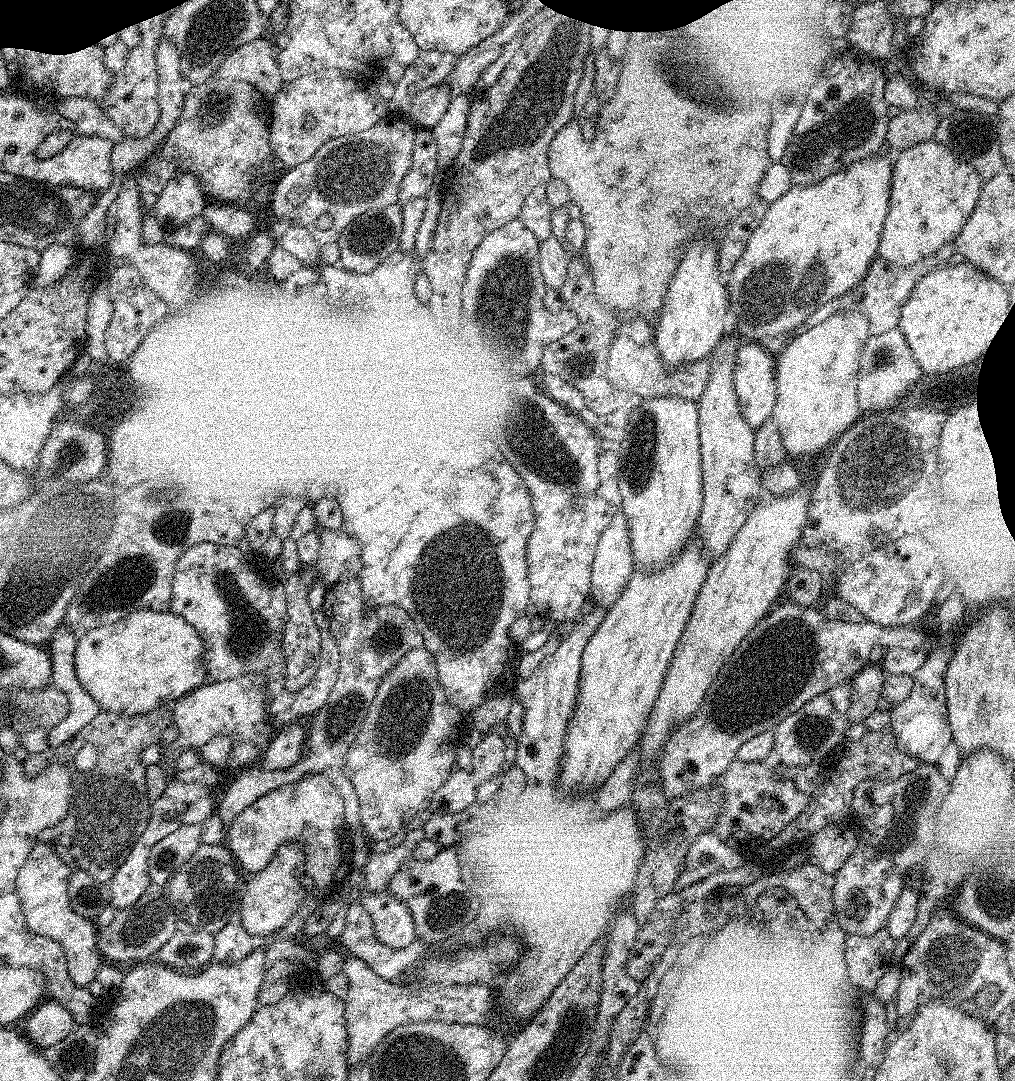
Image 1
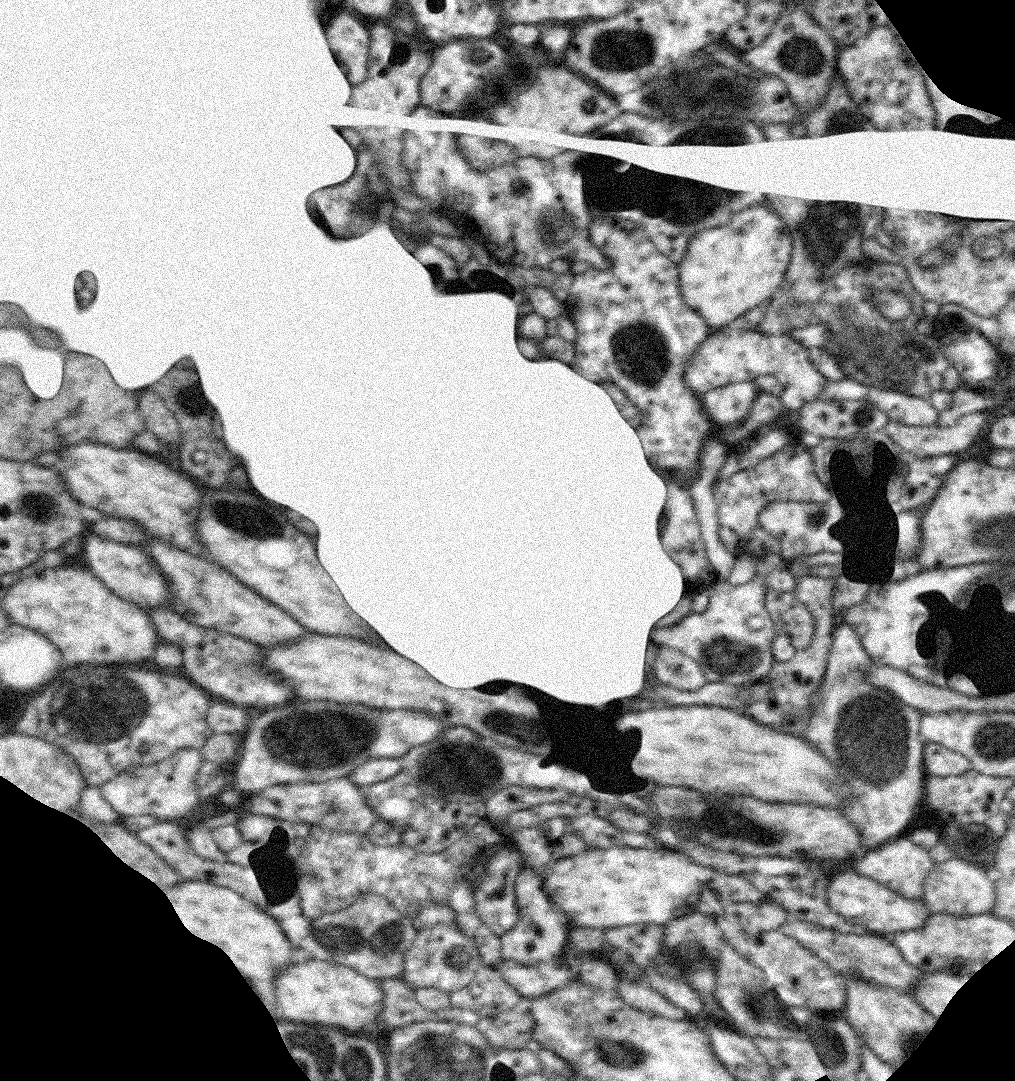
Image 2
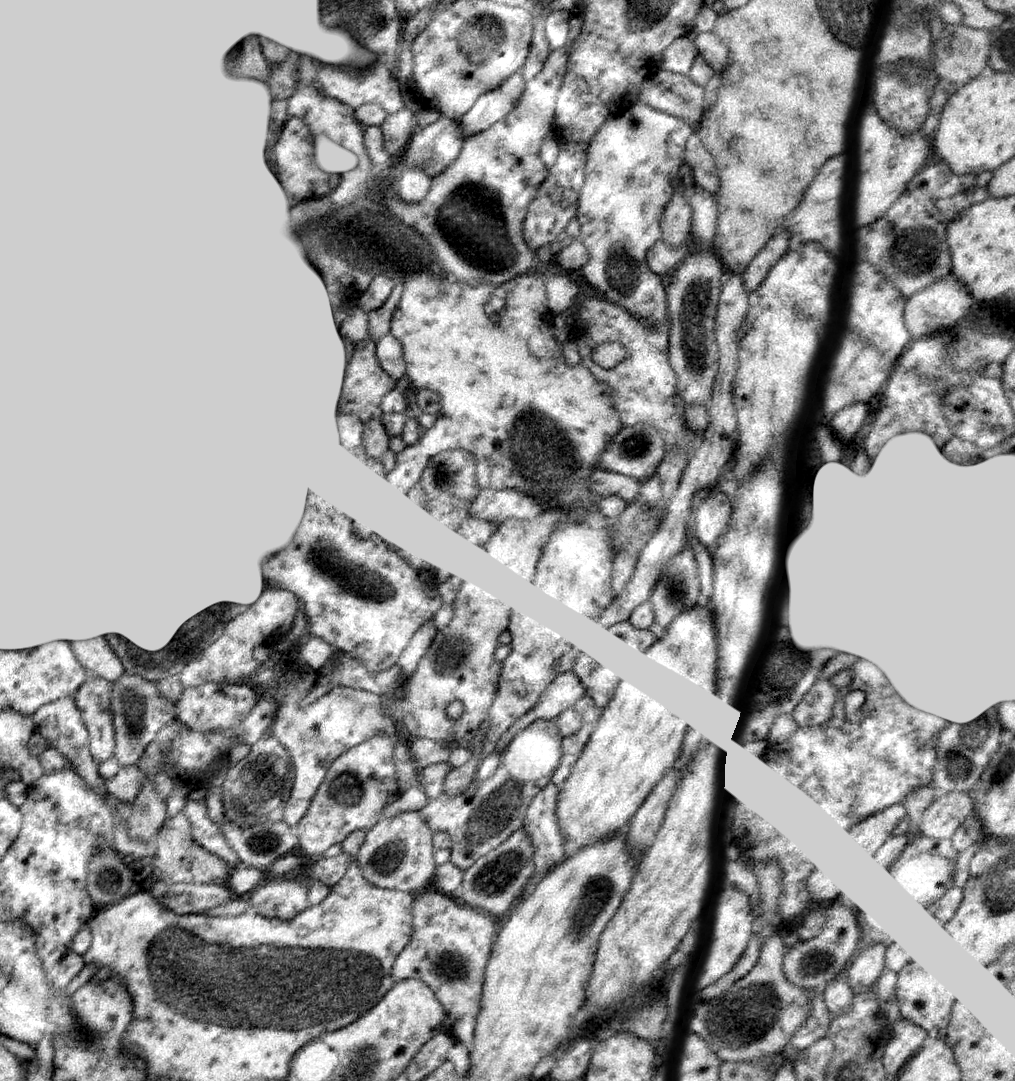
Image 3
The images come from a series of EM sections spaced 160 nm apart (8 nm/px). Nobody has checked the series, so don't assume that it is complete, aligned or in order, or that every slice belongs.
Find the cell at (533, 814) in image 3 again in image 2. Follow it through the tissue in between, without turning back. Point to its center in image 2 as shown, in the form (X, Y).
(674, 669)

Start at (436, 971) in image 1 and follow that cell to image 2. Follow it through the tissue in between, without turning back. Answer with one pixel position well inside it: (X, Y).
(790, 618)

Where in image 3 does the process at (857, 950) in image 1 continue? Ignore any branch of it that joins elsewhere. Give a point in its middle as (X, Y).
(924, 873)

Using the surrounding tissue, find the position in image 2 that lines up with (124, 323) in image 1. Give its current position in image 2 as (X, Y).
(471, 18)

